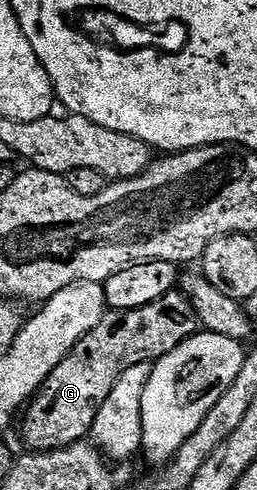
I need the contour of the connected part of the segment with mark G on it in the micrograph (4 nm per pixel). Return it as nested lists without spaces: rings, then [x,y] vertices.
[[[181,291],[170,292],[162,300],[148,302],[148,306],[140,306],[132,310],[110,310],[100,322],[100,326],[93,328],[80,342],[76,342],[74,349],[69,352],[64,362],[52,370],[45,384],[38,389],[36,395],[29,401],[26,414],[26,425],[22,428],[22,436],[26,439],[26,448],[32,452],[51,452],[60,450],[64,446],[81,444],[89,437],[90,428],[94,424],[96,414],[100,414],[100,406],[104,406],[104,398],[112,394],[112,386],[131,366],[150,364],[162,356],[167,356],[176,346],[184,343],[188,337],[199,331],[200,323],[190,304],[190,299],[183,296]]]

